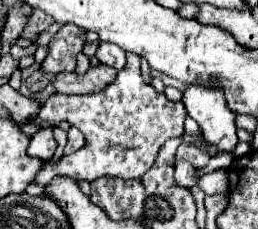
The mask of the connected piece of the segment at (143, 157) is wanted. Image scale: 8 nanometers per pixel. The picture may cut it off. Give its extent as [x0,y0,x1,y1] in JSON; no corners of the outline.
[29,54,187,186]

